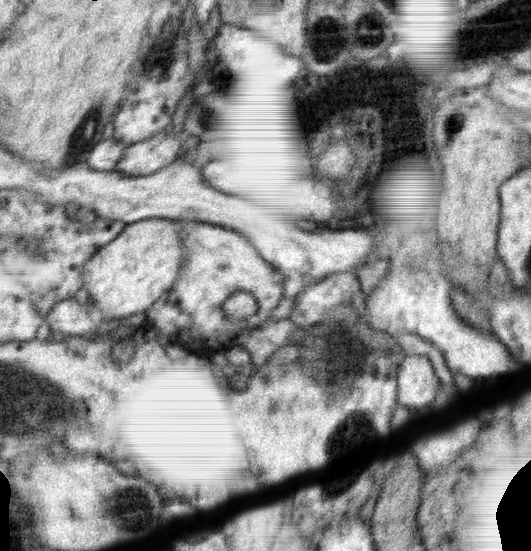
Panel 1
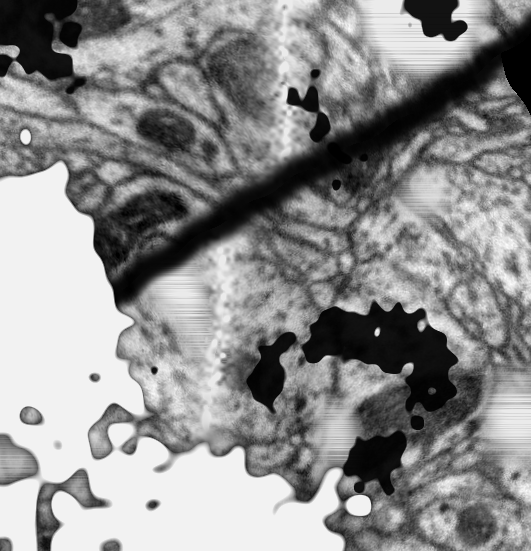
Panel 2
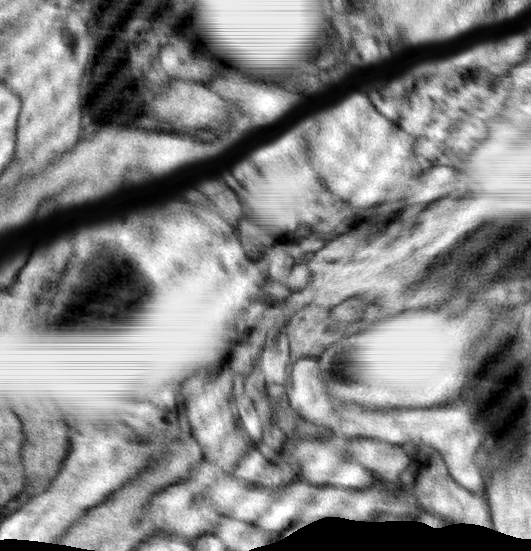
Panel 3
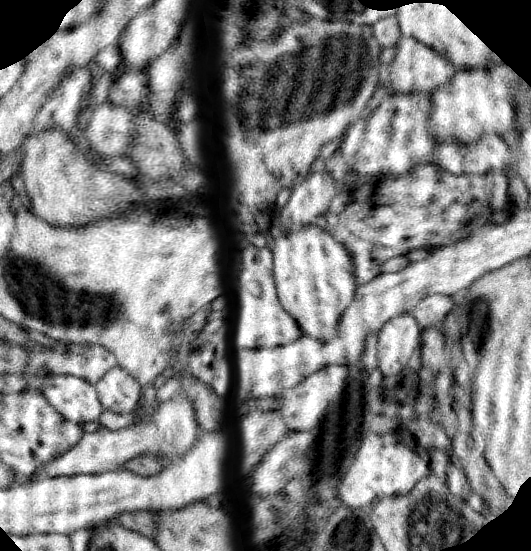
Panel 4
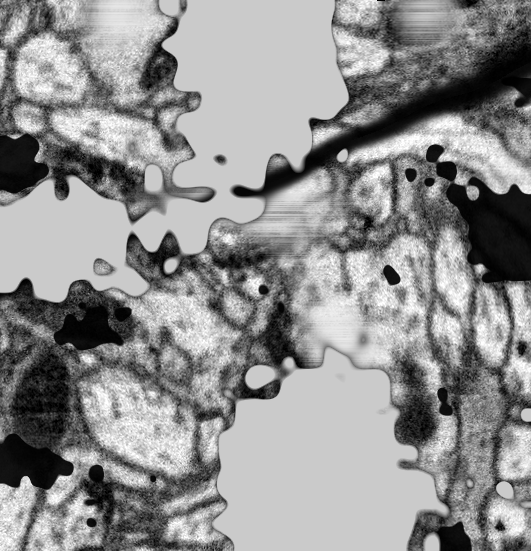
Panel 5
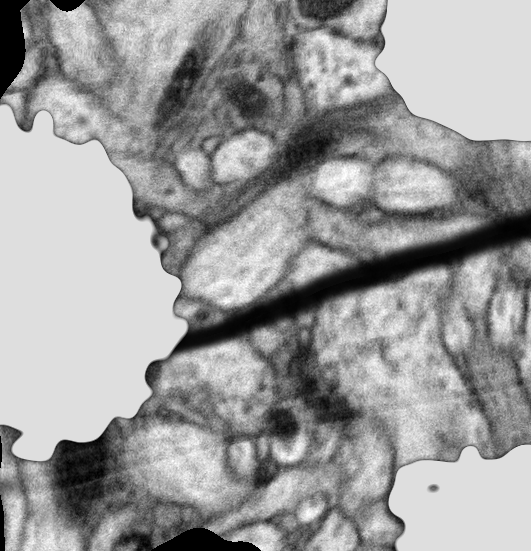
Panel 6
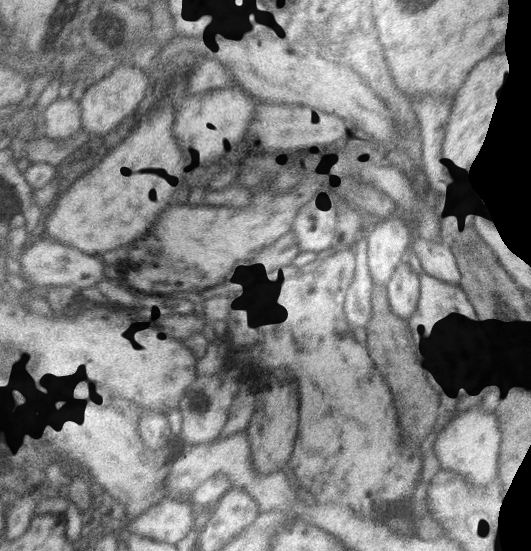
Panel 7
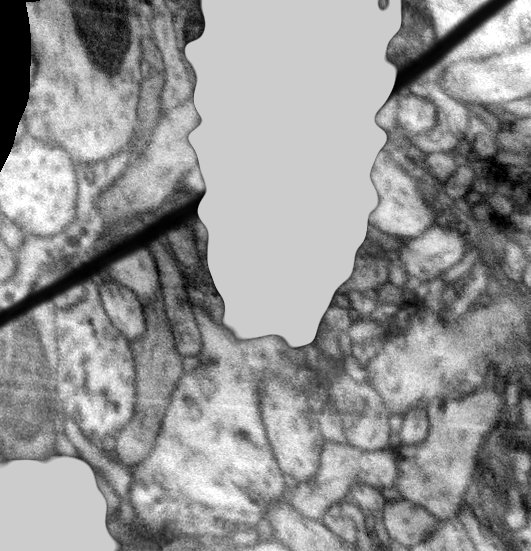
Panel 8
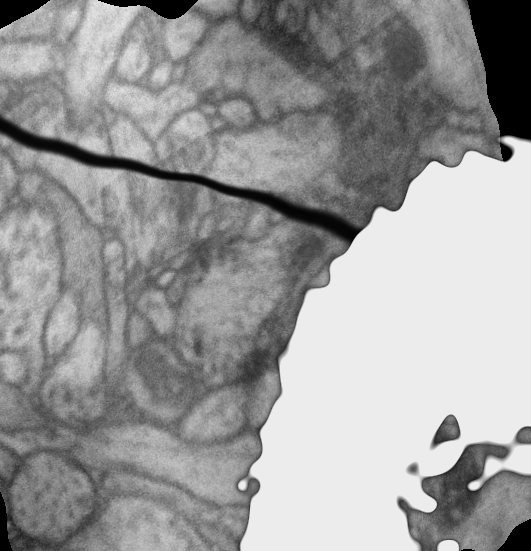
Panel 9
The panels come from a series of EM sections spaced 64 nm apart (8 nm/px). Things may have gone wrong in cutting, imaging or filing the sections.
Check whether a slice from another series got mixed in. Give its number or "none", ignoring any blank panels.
2

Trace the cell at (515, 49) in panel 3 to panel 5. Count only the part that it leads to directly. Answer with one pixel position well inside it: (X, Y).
(30, 119)

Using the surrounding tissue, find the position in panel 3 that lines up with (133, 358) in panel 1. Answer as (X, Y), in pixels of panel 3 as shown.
(368, 244)

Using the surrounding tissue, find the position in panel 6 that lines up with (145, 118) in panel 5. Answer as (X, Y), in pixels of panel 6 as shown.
(157, 157)

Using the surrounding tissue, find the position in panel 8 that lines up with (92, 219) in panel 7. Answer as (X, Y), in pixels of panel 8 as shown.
(400, 205)

